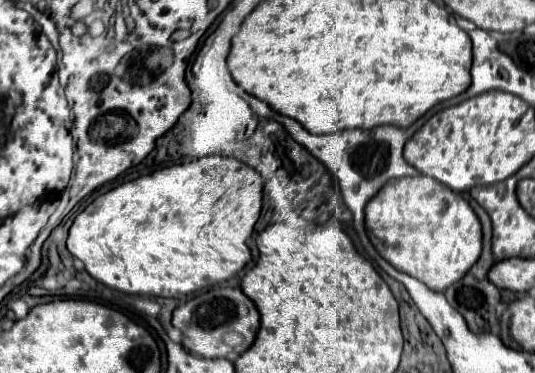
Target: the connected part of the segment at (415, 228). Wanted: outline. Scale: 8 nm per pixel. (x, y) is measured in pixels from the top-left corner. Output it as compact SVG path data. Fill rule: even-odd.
M430 176L392 178L364 208L366 234L376 252L396 270L442 292L468 272L482 252L480 220L470 204Z

